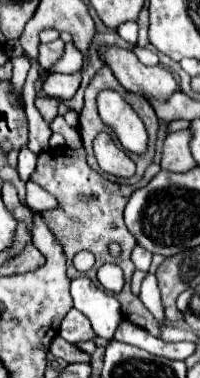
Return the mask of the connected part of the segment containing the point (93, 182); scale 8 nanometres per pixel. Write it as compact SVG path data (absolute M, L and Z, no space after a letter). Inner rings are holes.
M62 147L62 149L48 149L48 151L42 151L38 155L38 165L36 165L36 171L32 173L32 181L36 181L42 189L46 189L48 193L52 193L58 201L60 201L60 207L54 209L54 211L44 211L42 217L46 221L46 225L50 227L50 231L58 237L58 241L62 243L64 247L64 253L68 257L68 277L70 279L78 279L82 275L86 275L88 279L96 279L96 271L104 265L104 263L114 263L114 265L120 265L122 271L124 271L124 279L126 279L126 285L120 293L116 293L116 299L122 303L122 313L124 317L134 323L134 325L140 325L142 329L146 329L148 333L152 335L158 335L158 321L152 317L152 313L144 307L144 303L140 301L138 295L134 295L130 291L130 275L134 273L134 263L130 261L130 251L134 249L136 245L136 239L130 235L130 231L126 229L124 225L124 219L122 219L122 213L124 213L124 207L130 199L130 195L138 189L138 187L144 187L146 183L150 183L150 179L160 171L160 167L156 163L152 163L142 181L138 185L118 185L118 183L112 183L108 179L104 179L102 175L98 175L96 171L92 171L86 163L86 153L84 149L78 149L74 153L70 153L74 149L68 149L68 147ZM112 243L118 243L120 245L120 255L118 257L112 257L110 255L110 245ZM78 251L90 251L94 253L96 257L96 263L90 271L86 273L78 273L72 265L72 257L78 253Z

